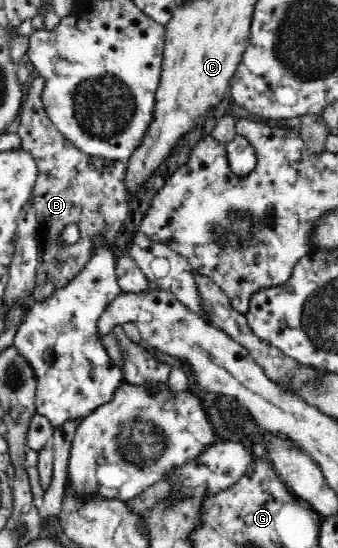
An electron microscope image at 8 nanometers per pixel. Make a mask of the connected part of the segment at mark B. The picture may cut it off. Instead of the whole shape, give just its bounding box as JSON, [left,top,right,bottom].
[19,77,129,302]

